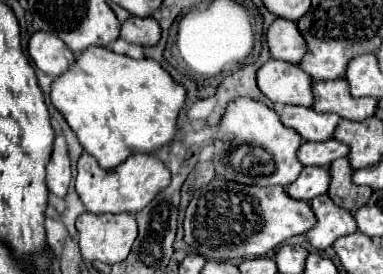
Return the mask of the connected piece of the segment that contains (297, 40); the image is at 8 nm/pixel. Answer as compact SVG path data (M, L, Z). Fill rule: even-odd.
M276 18L266 32L266 42L274 60L298 64L304 56L304 38L300 38L296 22Z

